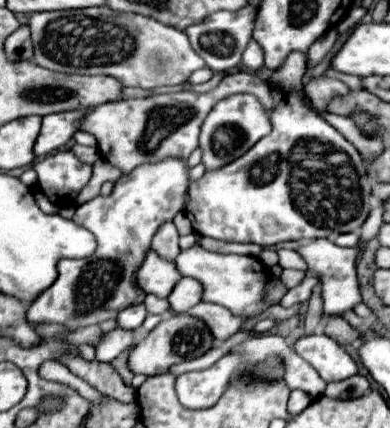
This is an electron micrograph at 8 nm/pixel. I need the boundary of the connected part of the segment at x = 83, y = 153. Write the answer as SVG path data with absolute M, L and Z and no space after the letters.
M74 144L72 148L70 148L84 164L94 164L98 158L100 158L100 154L98 154L98 148L88 148L88 146L80 146L80 144Z

